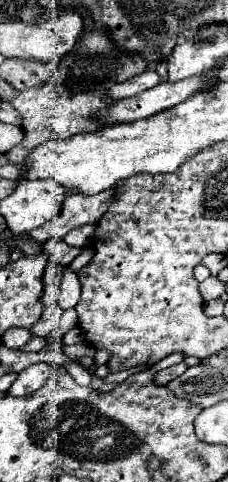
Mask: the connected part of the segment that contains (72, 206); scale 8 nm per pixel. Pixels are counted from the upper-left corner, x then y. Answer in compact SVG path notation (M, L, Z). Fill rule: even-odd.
M114 188L92 196L70 194L64 200L64 206L58 212L58 216L48 220L40 228L34 228L32 232L28 232L28 236L38 242L48 242L52 238L62 240L72 228L80 228L84 224L96 224L102 218L102 214L110 208L112 196L114 196Z

